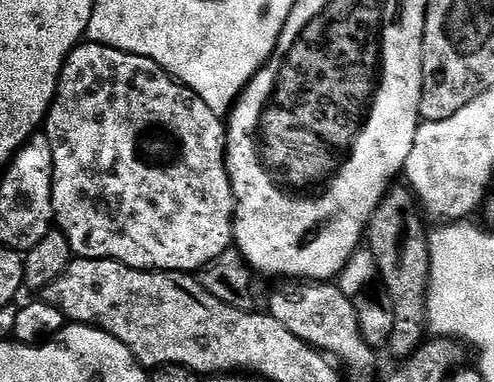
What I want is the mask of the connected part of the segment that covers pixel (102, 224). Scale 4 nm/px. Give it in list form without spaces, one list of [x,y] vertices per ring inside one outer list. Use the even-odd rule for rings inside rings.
[[[82,42],[74,48],[73,52],[67,59],[61,71],[61,77],[57,83],[57,93],[53,99],[53,105],[49,108],[49,114],[45,117],[43,132],[49,135],[47,139],[48,147],[53,153],[53,218],[56,227],[67,238],[67,242],[71,246],[74,257],[82,260],[118,260],[132,268],[138,268],[144,272],[187,272],[196,274],[202,268],[206,268],[211,261],[219,258],[219,254],[223,254],[228,248],[234,247],[233,239],[233,218],[237,215],[237,199],[233,197],[233,187],[231,186],[231,178],[229,171],[225,165],[225,130],[227,124],[222,117],[215,114],[215,110],[211,110],[211,106],[207,106],[207,102],[203,102],[203,98],[199,98],[199,94],[195,94],[186,84],[179,83],[174,80],[159,67],[155,62],[151,62],[151,58],[143,58],[136,56],[130,52],[120,52],[114,48],[109,48],[105,44],[94,44],[92,42]]]

